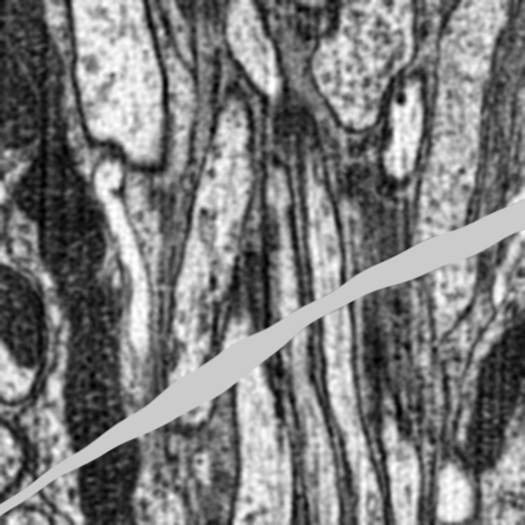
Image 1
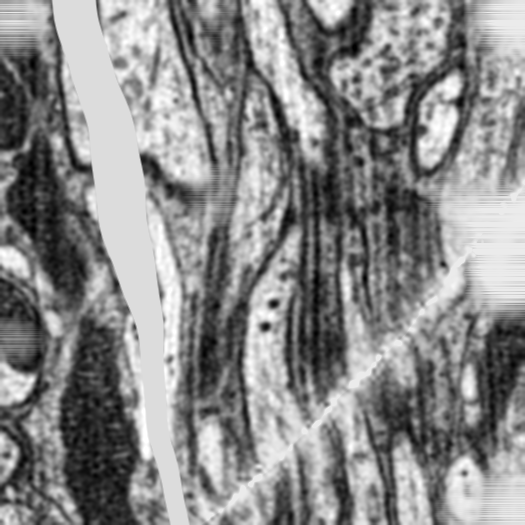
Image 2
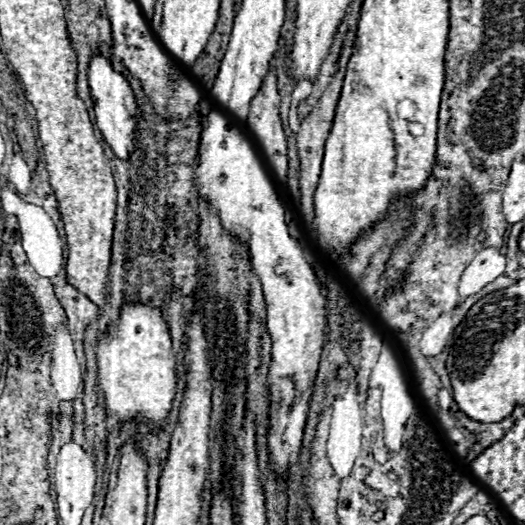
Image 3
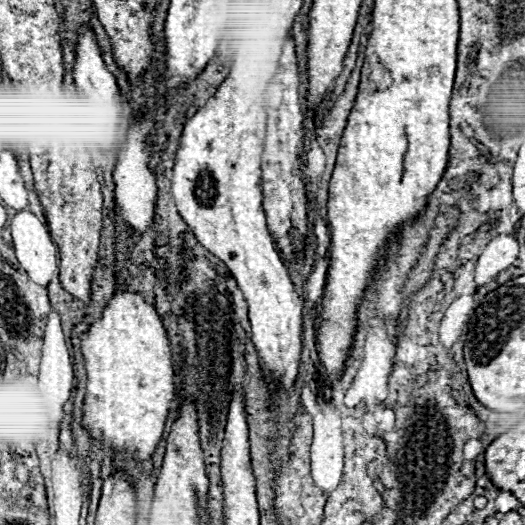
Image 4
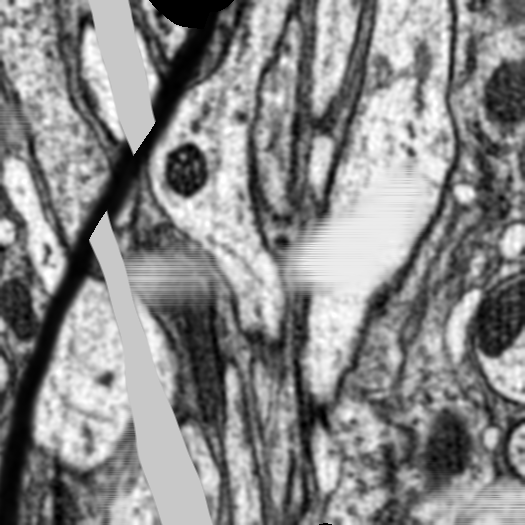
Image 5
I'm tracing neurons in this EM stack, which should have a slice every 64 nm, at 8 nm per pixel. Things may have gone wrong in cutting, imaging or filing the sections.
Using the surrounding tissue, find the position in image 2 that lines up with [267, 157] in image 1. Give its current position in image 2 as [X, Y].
[297, 165]

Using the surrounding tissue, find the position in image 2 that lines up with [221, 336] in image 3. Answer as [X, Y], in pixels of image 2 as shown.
[336, 335]

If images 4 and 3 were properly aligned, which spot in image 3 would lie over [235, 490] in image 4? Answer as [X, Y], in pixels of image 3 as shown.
[246, 482]

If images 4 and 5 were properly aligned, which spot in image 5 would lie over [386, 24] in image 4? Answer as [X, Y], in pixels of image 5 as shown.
[386, 18]

